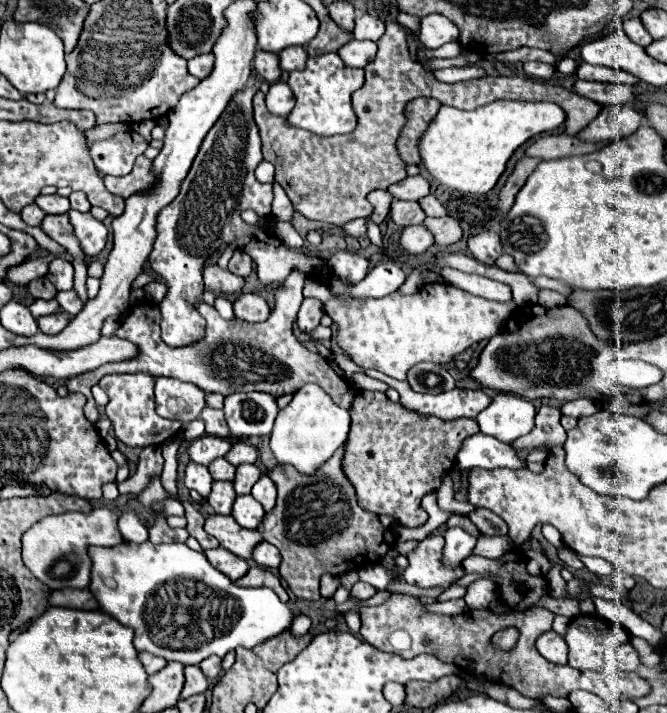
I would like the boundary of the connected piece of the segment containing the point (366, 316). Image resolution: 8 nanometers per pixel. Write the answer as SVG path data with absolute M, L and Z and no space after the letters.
M428 284L412 296L398 294L380 300L334 296L324 308L340 328L340 348L358 366L404 380L408 370L420 362L448 364L472 344L500 334L516 304L478 298L450 284Z

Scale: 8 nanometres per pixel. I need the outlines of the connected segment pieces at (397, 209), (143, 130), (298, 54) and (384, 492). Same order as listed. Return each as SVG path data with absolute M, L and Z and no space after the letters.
M394 200L390 208L390 218L398 226L412 226L412 224L422 224L426 214L422 212L418 202L404 202L404 200Z
M145 120L132 124L132 130L134 132L138 132L138 134L143 136L148 142L150 142L152 140L151 131L157 125L158 124L155 120Z
M284 48L284 52L280 52L280 70L282 72L292 72L292 70L300 70L306 64L306 52L304 48Z
M358 392L352 404L352 426L344 444L342 470L356 490L360 508L392 516L400 526L418 528L428 520L420 500L440 486L440 478L456 462L460 444L478 432L472 418L438 420L418 416L388 400L384 392Z

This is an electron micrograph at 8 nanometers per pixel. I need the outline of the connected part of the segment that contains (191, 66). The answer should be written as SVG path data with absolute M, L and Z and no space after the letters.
M204 54L204 56L196 56L192 60L188 60L188 70L198 76L198 78L206 78L214 68L214 56L212 54Z

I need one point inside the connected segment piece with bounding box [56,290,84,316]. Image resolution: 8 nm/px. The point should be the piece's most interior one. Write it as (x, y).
(70, 302)

